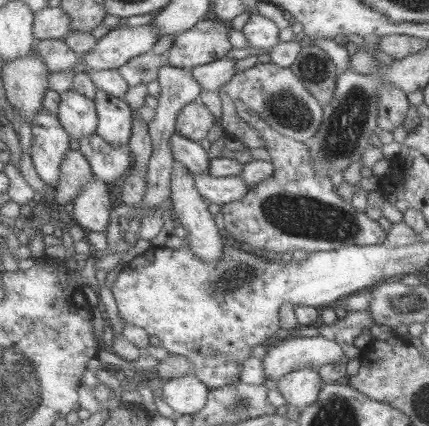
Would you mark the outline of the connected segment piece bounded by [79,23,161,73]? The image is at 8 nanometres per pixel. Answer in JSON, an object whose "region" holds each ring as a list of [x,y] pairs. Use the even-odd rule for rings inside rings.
{"region":[[[152,24],[137,28],[118,25],[103,35],[92,51],[80,54],[84,72],[118,69],[132,58],[149,53],[152,46],[161,38]]]}

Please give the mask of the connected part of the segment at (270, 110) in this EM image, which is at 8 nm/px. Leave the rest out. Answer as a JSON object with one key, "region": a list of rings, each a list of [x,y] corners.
{"region":[[[257,62],[252,67],[235,73],[235,76],[220,88],[219,96],[223,104],[221,125],[228,136],[237,132],[237,126],[241,122],[239,110],[236,108],[237,101],[248,104],[249,110],[259,113],[269,126],[281,134],[303,143],[311,141],[323,122],[324,106],[310,90],[307,90],[302,78],[293,72],[292,67],[283,68],[273,62]]]}

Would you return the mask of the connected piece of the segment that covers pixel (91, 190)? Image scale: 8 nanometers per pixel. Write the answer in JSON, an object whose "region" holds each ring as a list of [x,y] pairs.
{"region":[[[96,178],[73,202],[73,222],[87,231],[105,232],[112,219],[107,182]]]}

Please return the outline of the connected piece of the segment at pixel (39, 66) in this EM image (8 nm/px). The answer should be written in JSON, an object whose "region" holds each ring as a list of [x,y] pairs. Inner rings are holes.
{"region":[[[34,48],[25,58],[9,61],[2,66],[1,79],[3,80],[4,90],[8,102],[18,112],[18,116],[25,118],[30,124],[34,118],[44,109],[44,98],[49,91],[50,70],[38,56]]]}

